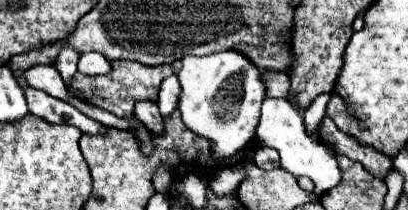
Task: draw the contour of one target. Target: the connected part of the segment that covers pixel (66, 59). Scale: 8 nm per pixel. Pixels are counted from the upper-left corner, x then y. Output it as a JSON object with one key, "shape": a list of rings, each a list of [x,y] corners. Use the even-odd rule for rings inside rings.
{"shape":[[[71,47],[63,49],[63,51],[58,55],[55,66],[56,69],[61,72],[61,77],[63,77],[63,81],[65,81],[65,83],[69,83],[69,81],[73,79],[75,71],[77,71],[79,57],[81,57],[81,53],[79,53],[79,51],[75,51],[75,49],[71,49]]]}

